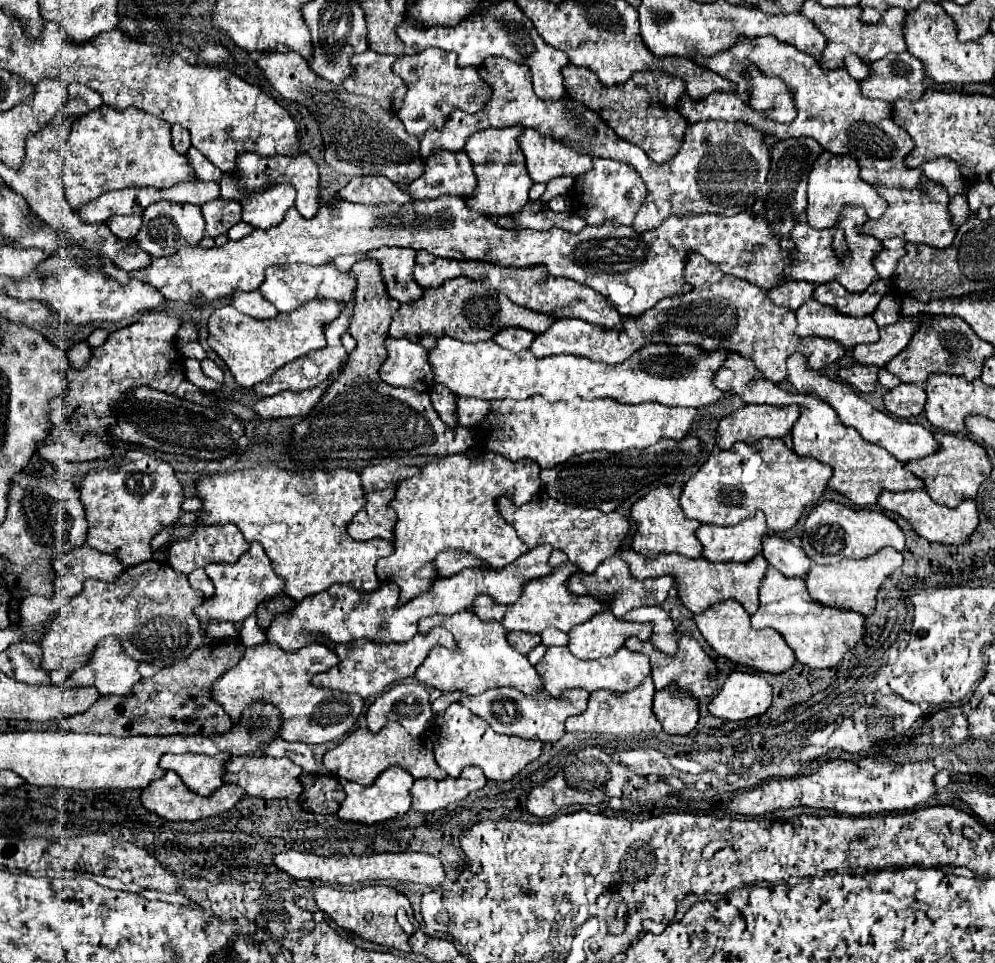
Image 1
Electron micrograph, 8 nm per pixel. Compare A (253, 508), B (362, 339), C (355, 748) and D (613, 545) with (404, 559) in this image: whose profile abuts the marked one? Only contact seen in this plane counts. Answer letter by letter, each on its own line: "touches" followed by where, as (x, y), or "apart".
A: touches (380, 559)
B: touches (456, 453)
C: apart
D: touches (505, 519)

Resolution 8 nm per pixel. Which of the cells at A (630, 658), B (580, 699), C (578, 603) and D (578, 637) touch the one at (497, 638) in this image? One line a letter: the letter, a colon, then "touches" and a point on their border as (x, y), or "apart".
A: touches (540, 676)
B: touches (507, 687)
C: touches (490, 619)
D: apart

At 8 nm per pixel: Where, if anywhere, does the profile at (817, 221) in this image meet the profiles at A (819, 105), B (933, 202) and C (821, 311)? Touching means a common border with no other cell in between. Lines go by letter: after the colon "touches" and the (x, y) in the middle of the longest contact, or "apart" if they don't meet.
A: touches (857, 163)
B: touches (886, 207)
C: apart

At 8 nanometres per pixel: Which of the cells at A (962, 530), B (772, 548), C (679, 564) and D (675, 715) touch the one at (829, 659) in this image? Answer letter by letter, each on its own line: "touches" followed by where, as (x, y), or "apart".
A: apart
B: touches (783, 574)
C: touches (759, 590)
D: apart

